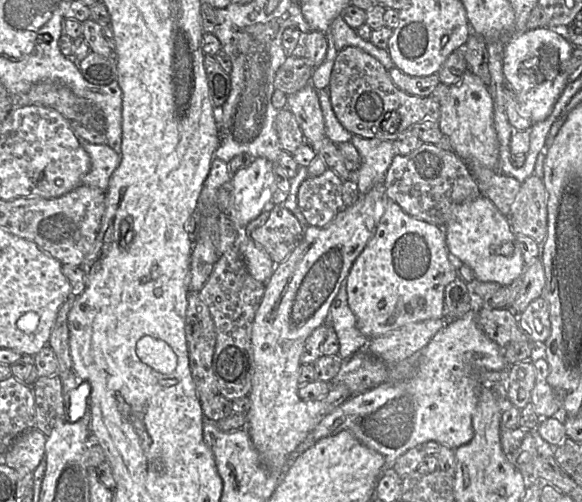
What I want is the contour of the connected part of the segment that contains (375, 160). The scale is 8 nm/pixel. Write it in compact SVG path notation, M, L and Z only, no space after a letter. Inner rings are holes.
M353 135L351 143L360 154L361 165L358 170L350 171L347 180L355 182L361 195L364 195L384 182L387 170L397 153L393 141Z

